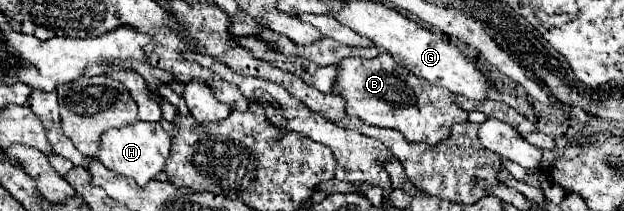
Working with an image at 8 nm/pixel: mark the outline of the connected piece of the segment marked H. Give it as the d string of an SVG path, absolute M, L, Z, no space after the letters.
M135 122L131 126L107 130L101 136L101 150L99 150L97 158L103 162L105 168L135 180L139 186L145 186L159 172L165 170L165 162L169 158L169 148L171 148L171 138L159 122Z

